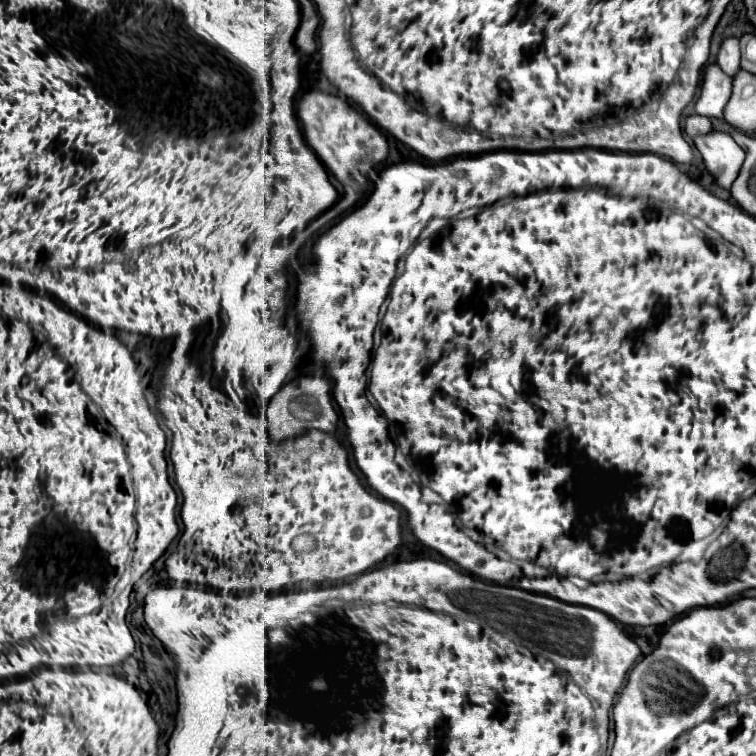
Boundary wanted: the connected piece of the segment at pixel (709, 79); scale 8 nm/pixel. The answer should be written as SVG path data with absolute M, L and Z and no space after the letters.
M713 64L705 70L701 94L697 98L697 104L693 108L693 114L705 116L709 120L723 118L723 108L731 96L731 78L723 76L723 70Z

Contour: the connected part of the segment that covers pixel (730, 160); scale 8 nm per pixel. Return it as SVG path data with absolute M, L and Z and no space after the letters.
M709 132L707 136L697 136L693 142L701 152L709 174L721 188L729 190L745 160L743 148L737 146L727 132Z

